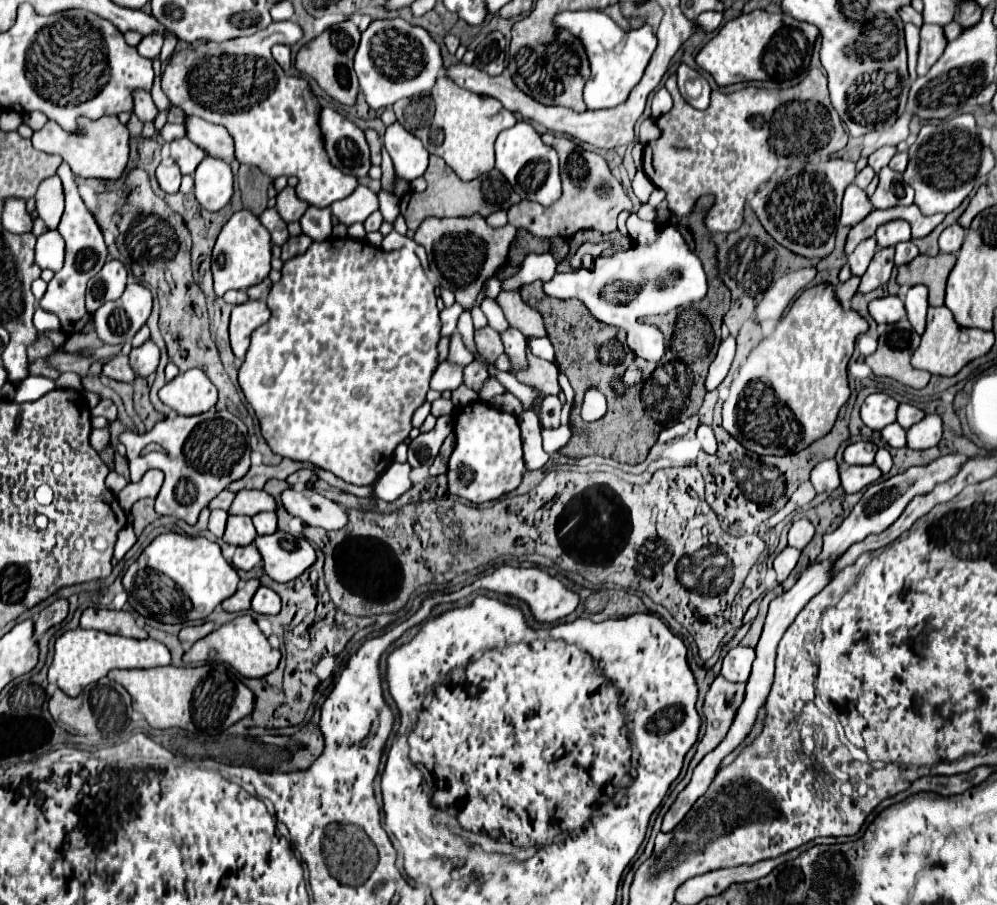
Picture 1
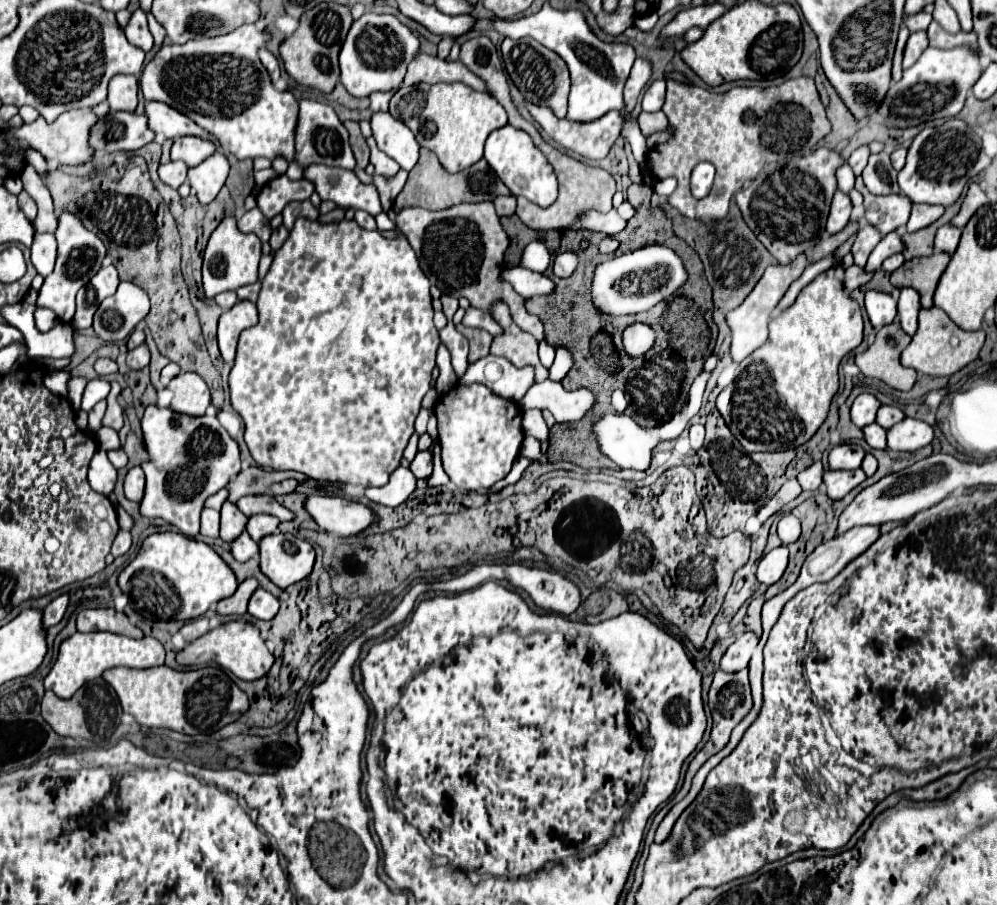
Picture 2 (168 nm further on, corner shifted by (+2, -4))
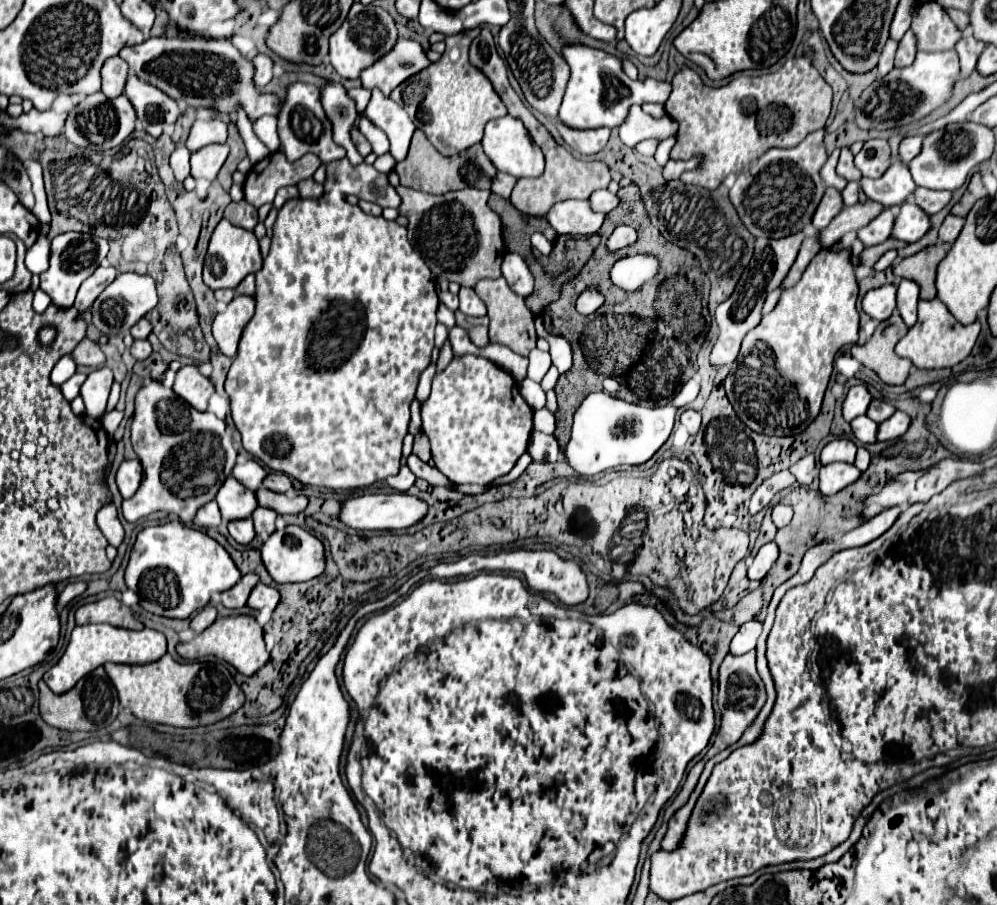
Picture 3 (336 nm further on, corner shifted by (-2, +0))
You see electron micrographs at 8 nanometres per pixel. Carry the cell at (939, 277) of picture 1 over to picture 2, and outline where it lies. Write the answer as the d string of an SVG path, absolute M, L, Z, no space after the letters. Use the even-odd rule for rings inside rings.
M938 252L924 258L912 258L890 274L890 282L896 288L914 288L920 294L922 308L932 308L932 296L938 280L948 266L950 254Z

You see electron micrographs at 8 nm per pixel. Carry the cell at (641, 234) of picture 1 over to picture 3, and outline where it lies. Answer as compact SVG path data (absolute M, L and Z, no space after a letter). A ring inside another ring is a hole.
M566 200L552 206L544 216L558 234L570 236L592 236L604 224L606 214L596 214L588 200Z

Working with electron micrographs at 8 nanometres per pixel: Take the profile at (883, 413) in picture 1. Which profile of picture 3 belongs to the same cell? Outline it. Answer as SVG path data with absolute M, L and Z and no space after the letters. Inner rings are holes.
M852 386L848 390L848 396L846 396L844 406L842 406L844 418L848 422L852 422L852 418L866 414L868 412L868 402L872 402L872 396L866 390L866 386Z

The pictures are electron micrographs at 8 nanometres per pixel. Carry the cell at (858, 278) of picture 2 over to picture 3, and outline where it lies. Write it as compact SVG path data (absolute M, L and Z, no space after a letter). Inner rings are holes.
M888 238L886 242L882 242L882 244L876 244L876 246L872 246L872 248L866 248L862 254L860 254L860 264L862 266L868 266L868 268L874 268L874 264L878 262L878 258L884 254L884 252L888 252L888 250L892 250L892 248L902 248L904 246L904 242L894 242L892 238Z

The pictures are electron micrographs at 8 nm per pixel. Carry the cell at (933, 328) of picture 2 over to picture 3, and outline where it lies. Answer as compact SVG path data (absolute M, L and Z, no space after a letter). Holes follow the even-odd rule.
M920 300L918 322L908 330L908 334L896 344L896 354L912 360L916 368L952 368L962 362L974 348L980 334L980 322L962 326L948 312L948 308L938 300Z

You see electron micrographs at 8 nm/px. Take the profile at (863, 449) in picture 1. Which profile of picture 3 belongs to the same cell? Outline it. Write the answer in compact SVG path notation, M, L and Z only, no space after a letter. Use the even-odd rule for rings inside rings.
M836 438L832 442L828 442L820 454L820 462L822 464L832 464L832 462L848 462L854 464L856 458L856 450L858 446L852 440L844 440L844 438Z

